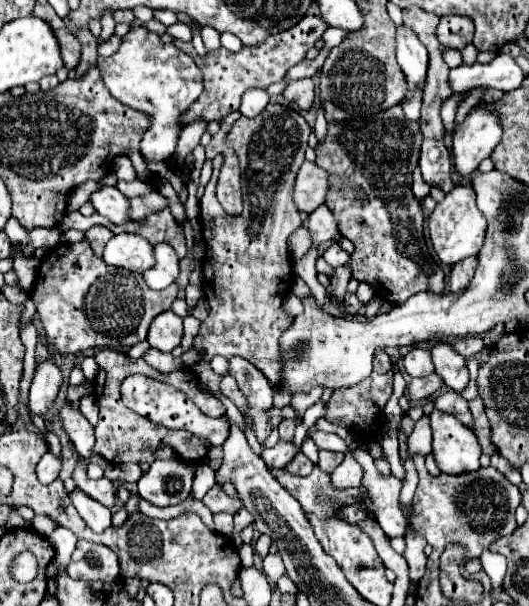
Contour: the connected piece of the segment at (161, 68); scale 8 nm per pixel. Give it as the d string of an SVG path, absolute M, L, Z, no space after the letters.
M132 26L122 38L122 46L110 58L98 58L98 68L108 92L122 104L150 116L150 126L140 142L146 162L166 162L180 136L180 114L202 94L202 72L194 60L174 44L162 44L158 34L144 26Z

